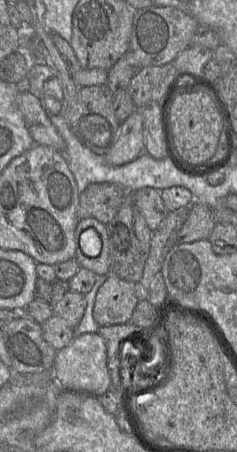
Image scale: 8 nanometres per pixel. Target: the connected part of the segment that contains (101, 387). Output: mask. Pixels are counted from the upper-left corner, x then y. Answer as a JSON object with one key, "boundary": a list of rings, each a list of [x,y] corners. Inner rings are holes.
{"boundary":[[[97,332],[84,333],[74,336],[67,346],[57,351],[52,370],[62,389],[100,397],[111,388],[106,361],[105,339]]]}

